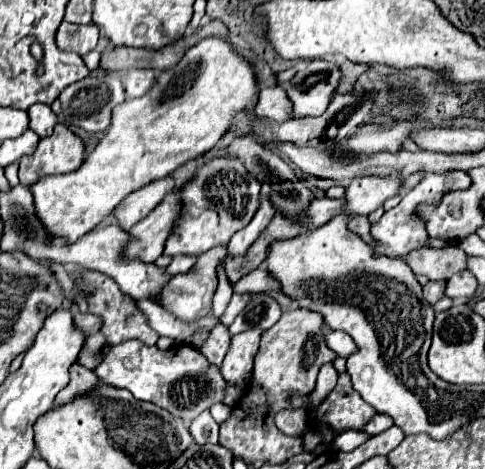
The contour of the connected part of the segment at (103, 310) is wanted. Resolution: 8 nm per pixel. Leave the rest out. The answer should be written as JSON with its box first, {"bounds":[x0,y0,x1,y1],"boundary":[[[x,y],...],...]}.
{"bounds":[69,268,159,346],"boundary":[[[75,268],[71,274],[69,274],[75,282],[75,288],[79,290],[79,296],[77,296],[77,308],[81,312],[93,312],[93,314],[99,314],[103,318],[103,328],[101,332],[105,334],[105,338],[111,342],[111,344],[121,344],[121,342],[127,342],[131,338],[137,338],[141,342],[145,342],[147,346],[153,346],[157,340],[159,340],[159,334],[153,332],[147,324],[147,320],[143,318],[143,314],[137,310],[133,298],[129,298],[127,294],[123,294],[117,286],[117,282],[113,282],[113,278],[101,274],[101,272],[93,272],[93,270],[87,270],[87,268]]]}

